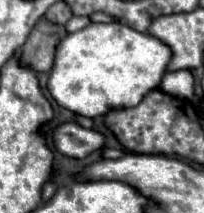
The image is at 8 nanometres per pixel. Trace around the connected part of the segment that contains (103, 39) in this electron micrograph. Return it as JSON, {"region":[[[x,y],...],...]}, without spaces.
{"region":[[[91,22],[87,28],[61,40],[47,86],[49,92],[53,88],[51,96],[59,106],[87,118],[97,118],[111,110],[133,108],[149,90],[161,88],[171,56],[171,48],[151,34],[137,32],[119,22]]]}

